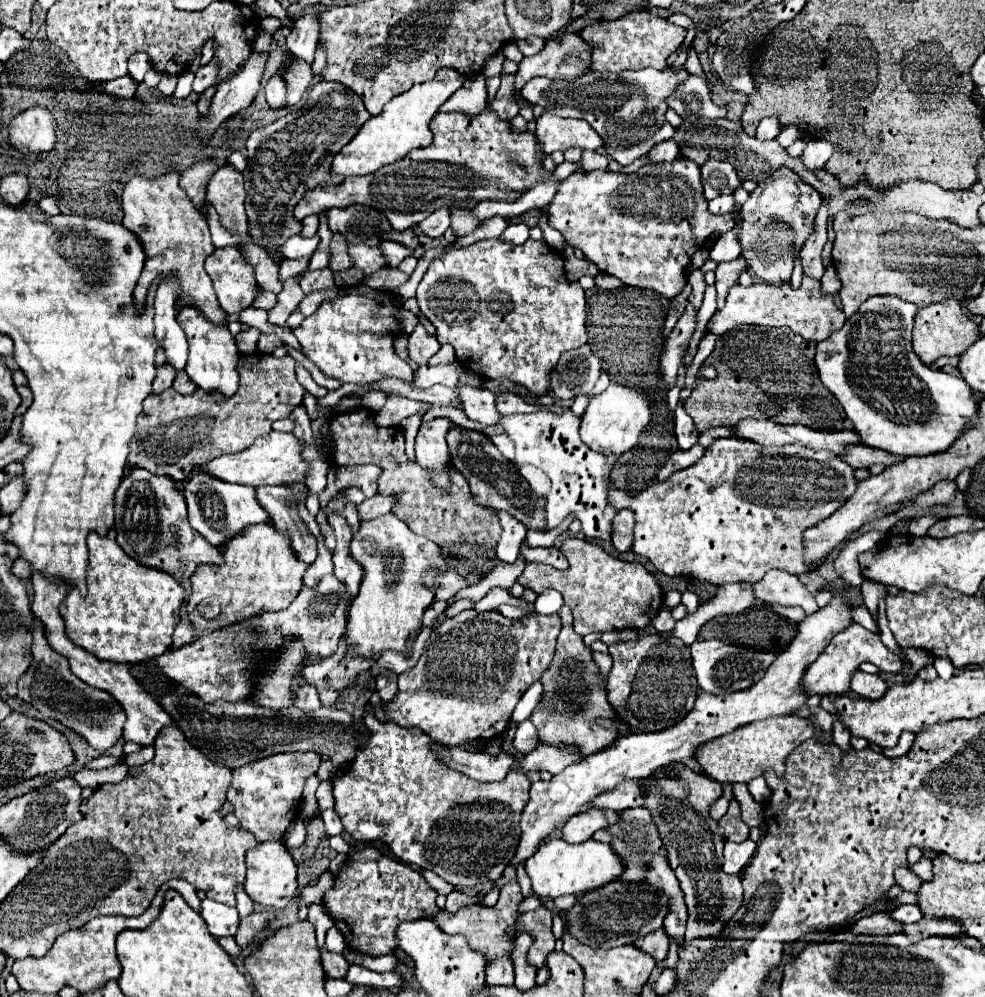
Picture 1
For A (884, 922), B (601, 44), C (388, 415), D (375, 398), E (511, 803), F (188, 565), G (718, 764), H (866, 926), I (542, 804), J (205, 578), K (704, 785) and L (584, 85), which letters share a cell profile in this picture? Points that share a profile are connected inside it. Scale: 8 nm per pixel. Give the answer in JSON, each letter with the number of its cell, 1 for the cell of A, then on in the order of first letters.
{"A":1,"B":2,"C":3,"D":4,"E":5,"F":6,"G":7,"H":1,"I":8,"J":9,"K":10,"L":11}

